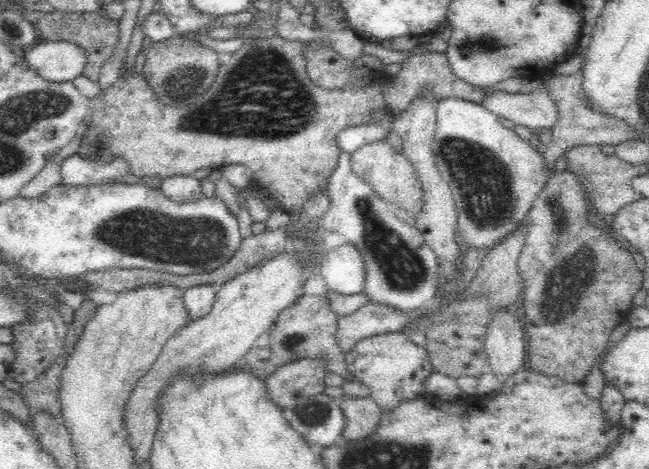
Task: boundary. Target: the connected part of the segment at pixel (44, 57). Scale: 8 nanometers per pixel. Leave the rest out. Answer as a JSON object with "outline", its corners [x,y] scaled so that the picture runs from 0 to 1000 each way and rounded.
{"outline":[[[60,85],[52,98],[40,102],[37,128],[68,168],[77,175],[96,175],[111,171],[126,160],[128,145],[134,130],[134,111],[125,98],[100,85]]]}

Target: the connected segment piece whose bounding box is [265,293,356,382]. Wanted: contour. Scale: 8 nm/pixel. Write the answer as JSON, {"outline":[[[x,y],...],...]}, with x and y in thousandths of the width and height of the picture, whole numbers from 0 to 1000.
{"outline":[[[467,627],[444,657],[428,670],[422,704],[408,727],[427,774],[441,778],[465,763],[496,763],[502,772],[502,787],[518,797],[530,814],[549,814],[547,804],[538,793],[532,755],[524,748],[519,733],[518,699],[521,672],[512,663],[505,633],[498,629]]]}

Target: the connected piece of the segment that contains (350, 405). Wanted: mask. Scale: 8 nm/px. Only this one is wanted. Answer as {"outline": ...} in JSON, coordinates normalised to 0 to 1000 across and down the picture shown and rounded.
{"outline":[[[532,842],[522,853],[530,883],[530,908],[525,938],[558,938],[570,930],[589,891],[582,861],[569,849],[542,849]]]}

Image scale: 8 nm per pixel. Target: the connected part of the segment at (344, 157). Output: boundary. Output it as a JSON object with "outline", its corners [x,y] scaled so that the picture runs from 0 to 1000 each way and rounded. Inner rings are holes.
{"outline":[[[541,324],[524,326],[521,345],[510,367],[504,399],[508,429],[505,452],[495,463],[492,475],[501,497],[521,495],[533,507],[533,516],[552,527],[561,552],[564,597],[558,625],[567,629],[570,644],[589,646],[613,659],[613,663],[653,661],[667,646],[673,610],[678,608],[678,561],[672,539],[656,520],[652,499],[641,482],[632,482],[619,471],[619,456],[602,435],[589,426],[573,399],[558,377],[542,365]]]}

